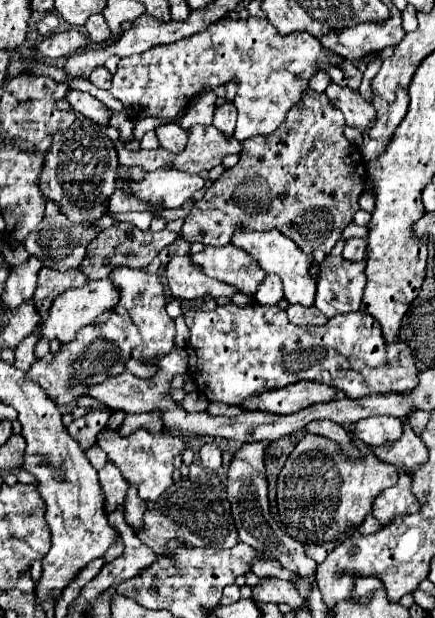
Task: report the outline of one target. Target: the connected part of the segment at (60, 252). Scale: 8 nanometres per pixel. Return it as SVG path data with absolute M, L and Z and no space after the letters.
M47 201L47 209L45 209L45 217L43 221L37 225L35 231L31 231L27 235L27 241L25 241L25 249L29 255L35 255L43 261L45 267L49 269L57 269L57 271L67 271L67 269L79 269L79 265L83 263L85 259L85 249L87 245L93 241L93 237L97 233L101 233L103 229L111 227L115 221L111 219L111 215L103 215L95 225L91 227L83 227L83 225L75 225L71 223L65 215L61 215L59 207L51 201Z

